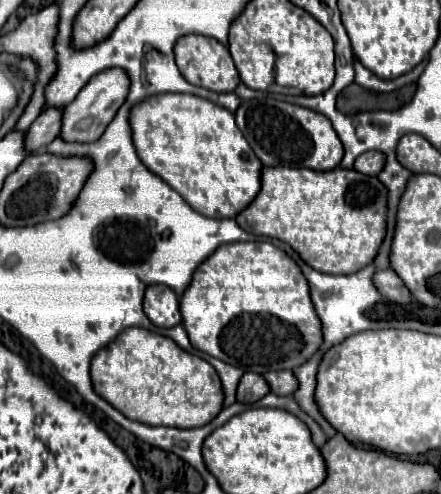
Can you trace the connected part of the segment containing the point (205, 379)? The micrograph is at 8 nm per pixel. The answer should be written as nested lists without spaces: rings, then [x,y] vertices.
[[[124,329],[90,363],[94,391],[112,403],[124,417],[146,425],[202,427],[222,409],[222,383],[214,367],[186,353],[172,339],[148,329]]]

